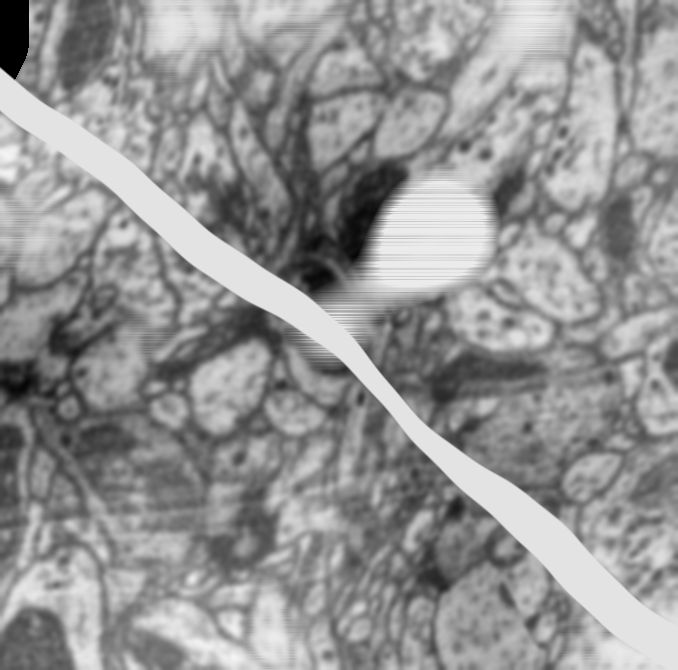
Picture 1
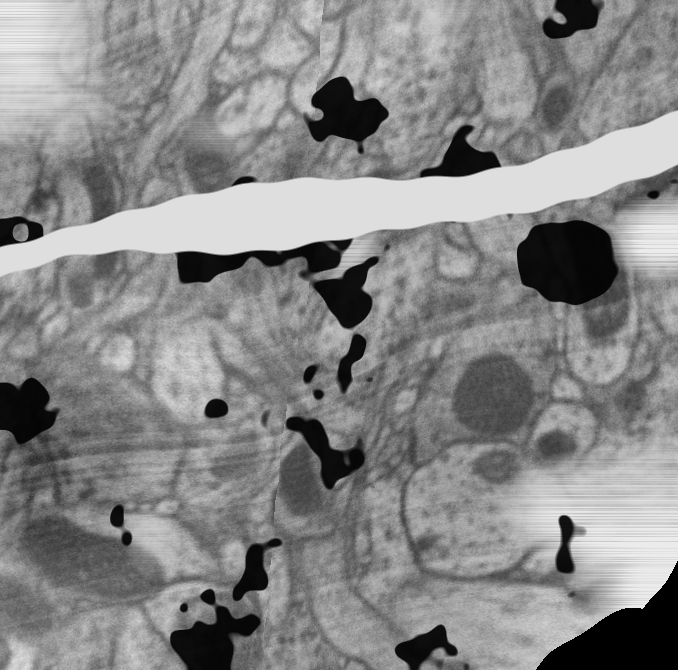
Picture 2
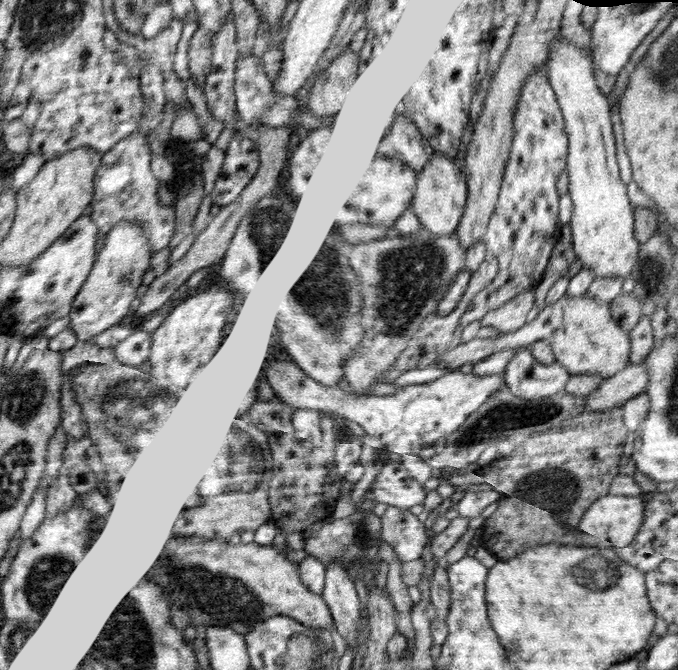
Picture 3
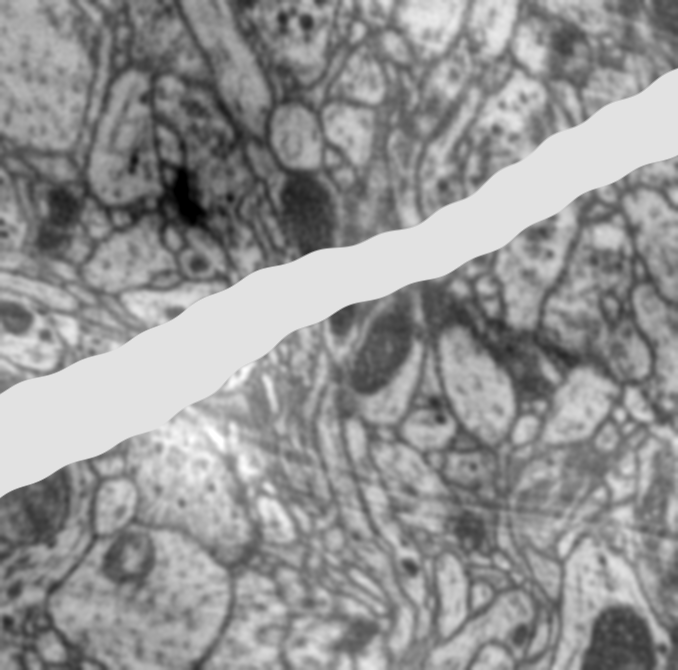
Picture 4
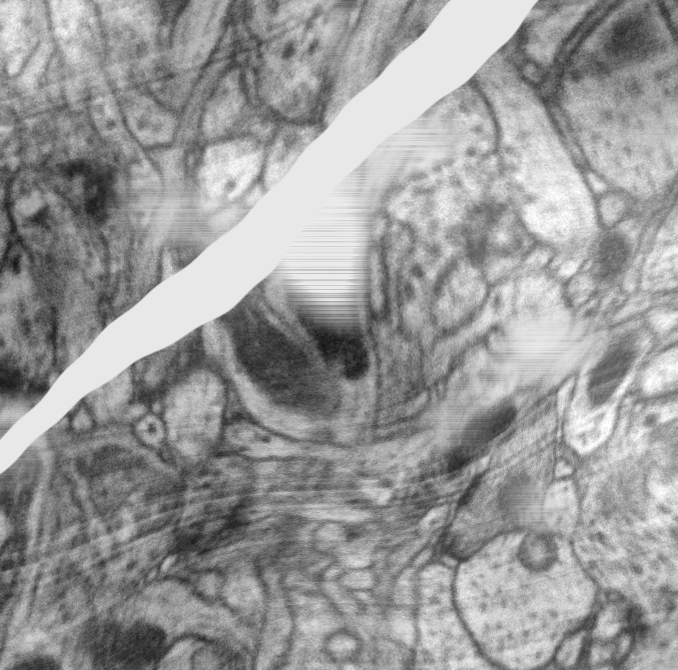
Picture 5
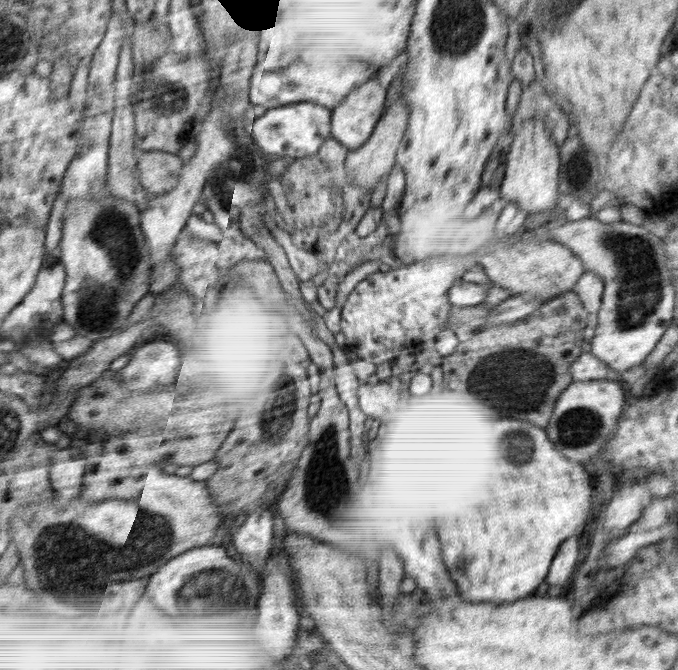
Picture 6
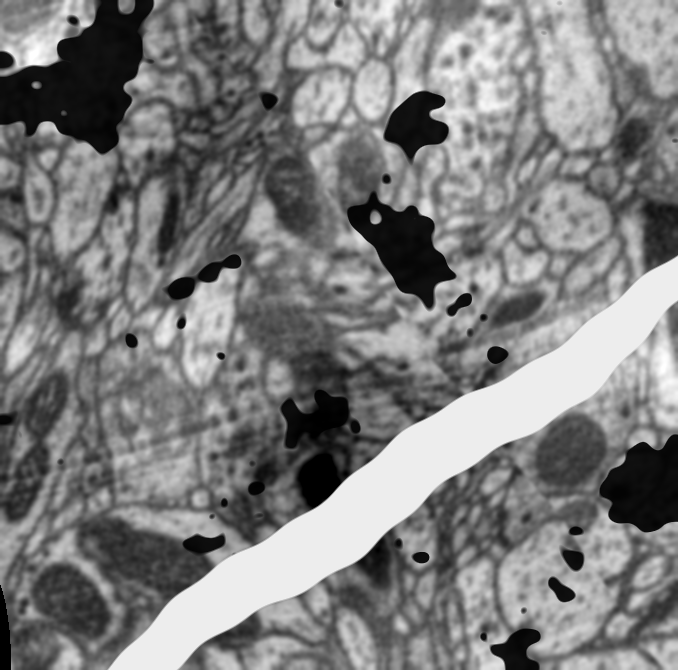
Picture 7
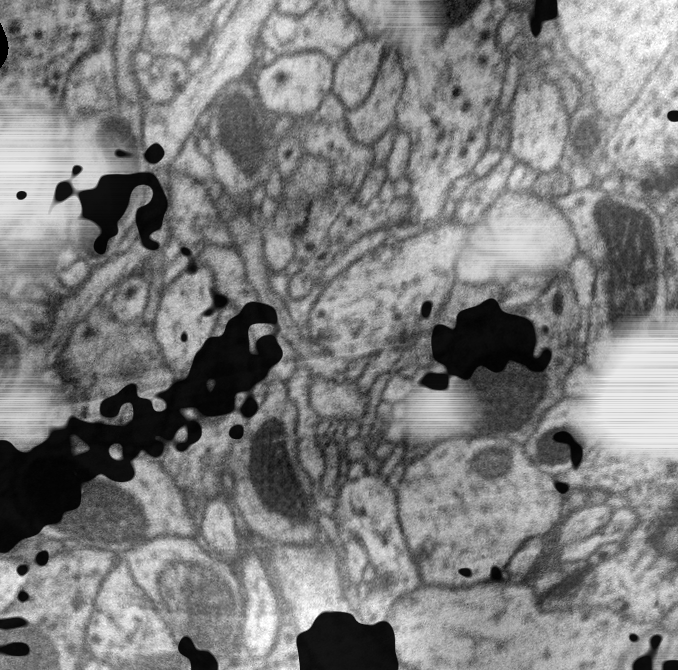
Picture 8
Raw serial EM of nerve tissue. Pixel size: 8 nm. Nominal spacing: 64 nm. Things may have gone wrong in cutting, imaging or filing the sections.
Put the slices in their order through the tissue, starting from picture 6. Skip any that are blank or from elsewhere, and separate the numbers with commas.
6, 8, 2, 7, 3, 5, 1, 4

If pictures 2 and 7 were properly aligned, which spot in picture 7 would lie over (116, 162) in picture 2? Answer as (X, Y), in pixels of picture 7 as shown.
(194, 154)

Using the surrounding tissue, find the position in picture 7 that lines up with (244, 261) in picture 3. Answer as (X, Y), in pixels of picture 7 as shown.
(263, 215)

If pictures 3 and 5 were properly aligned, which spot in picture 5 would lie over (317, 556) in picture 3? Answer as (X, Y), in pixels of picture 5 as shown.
(219, 570)

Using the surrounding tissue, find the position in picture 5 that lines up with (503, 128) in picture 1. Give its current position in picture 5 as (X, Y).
(437, 165)

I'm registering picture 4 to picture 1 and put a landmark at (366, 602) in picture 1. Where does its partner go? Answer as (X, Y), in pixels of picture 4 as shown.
(345, 583)

